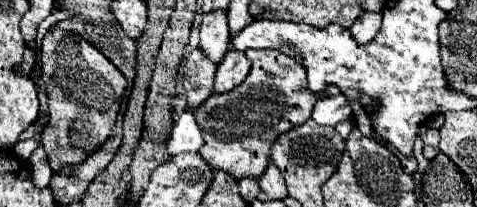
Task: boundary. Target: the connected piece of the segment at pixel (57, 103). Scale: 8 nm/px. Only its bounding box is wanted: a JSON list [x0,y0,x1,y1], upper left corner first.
[42,30,126,172]

